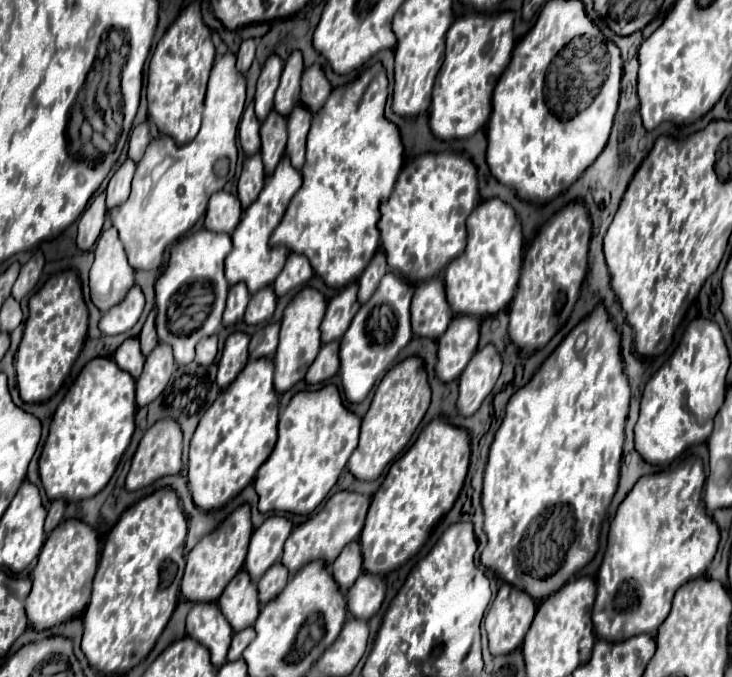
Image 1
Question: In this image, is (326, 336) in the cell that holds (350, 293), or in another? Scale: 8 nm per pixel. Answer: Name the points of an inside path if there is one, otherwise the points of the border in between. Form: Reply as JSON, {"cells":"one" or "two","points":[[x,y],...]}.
{"cells":"one","points":[[341,323]]}

